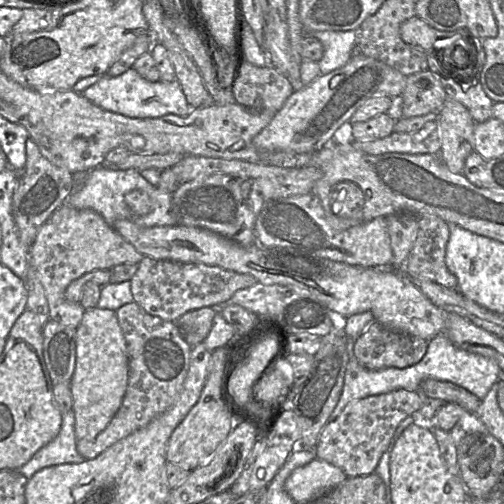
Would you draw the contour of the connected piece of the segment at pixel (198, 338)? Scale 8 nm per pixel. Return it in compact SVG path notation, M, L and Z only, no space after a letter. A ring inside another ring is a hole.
M203 307L188 311L179 317L175 324L185 342L191 347L202 342L212 327L215 308Z

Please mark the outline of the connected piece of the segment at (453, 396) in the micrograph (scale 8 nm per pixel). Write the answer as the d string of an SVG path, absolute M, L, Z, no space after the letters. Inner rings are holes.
M426 379L421 383L419 391L426 398L453 402L471 413L475 413L481 404L481 400L476 395L447 381Z

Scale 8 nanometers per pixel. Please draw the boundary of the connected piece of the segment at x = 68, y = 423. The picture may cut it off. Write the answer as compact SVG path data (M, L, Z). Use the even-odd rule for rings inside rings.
M72 411L62 414L57 436L40 450L18 471L27 479L41 469L67 463L81 463L84 459L77 451L75 419Z

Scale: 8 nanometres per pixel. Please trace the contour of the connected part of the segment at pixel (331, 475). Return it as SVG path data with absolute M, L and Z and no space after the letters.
M315 457L287 477L284 488L295 503L308 503L341 484L347 475L338 467Z

